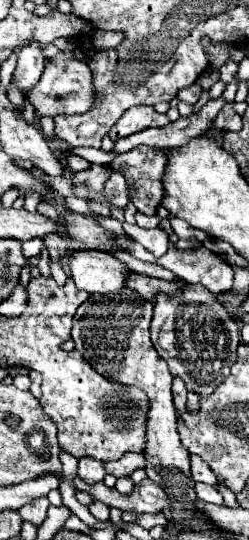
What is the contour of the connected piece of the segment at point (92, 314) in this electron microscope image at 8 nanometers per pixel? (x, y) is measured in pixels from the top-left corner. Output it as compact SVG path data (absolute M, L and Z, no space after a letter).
M123 288L121 292L109 296L91 294L75 312L71 336L75 342L75 350L83 354L83 358L91 364L95 372L99 372L111 382L145 390L145 394L149 396L147 442L143 450L147 460L145 472L167 492L173 502L179 502L179 506L173 506L173 510L191 512L193 500L197 498L193 492L195 480L189 472L189 452L181 446L177 434L177 410L171 398L173 376L149 338L151 316L153 302L143 300L131 288Z

